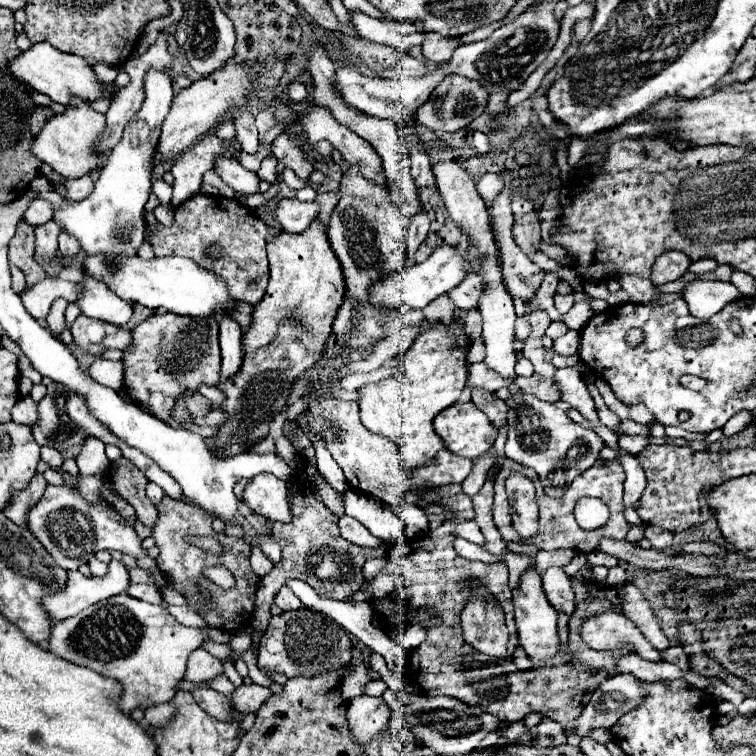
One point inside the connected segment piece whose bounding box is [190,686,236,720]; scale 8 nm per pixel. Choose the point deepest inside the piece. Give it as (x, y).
(214, 703)

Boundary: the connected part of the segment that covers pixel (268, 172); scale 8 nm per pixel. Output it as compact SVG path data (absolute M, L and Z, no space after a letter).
M272 154L268 155L263 159L260 165L260 169L257 172L257 175L260 180L265 180L272 184L276 180L277 176L277 160Z

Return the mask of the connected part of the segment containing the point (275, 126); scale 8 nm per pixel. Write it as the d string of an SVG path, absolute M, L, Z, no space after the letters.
M258 112L256 116L256 128L258 128L258 140L260 144L272 144L276 136L282 134L282 128L280 128L280 122L272 116L272 112Z

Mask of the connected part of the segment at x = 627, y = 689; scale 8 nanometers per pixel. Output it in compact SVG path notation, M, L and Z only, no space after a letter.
M622 674L622 676L610 676L606 678L592 694L590 702L584 706L582 714L576 718L576 728L574 730L566 730L566 734L576 734L580 738L588 736L592 730L596 728L612 728L612 724L624 716L626 712L630 712L636 704L640 704L640 696L644 696L644 692L640 692L638 680L630 674Z

